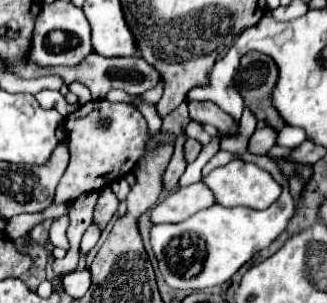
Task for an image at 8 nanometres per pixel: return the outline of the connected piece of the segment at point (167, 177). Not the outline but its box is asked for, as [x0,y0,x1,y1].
[163,138,185,190]

